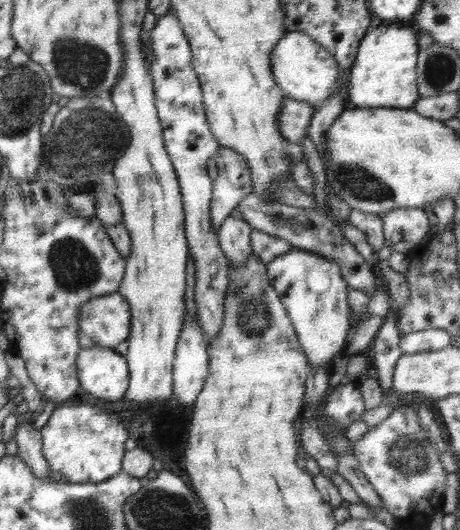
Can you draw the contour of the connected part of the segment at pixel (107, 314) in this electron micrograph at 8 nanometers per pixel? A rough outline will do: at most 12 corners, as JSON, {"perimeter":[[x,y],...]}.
{"perimeter":[[119,291],[79,307],[76,327],[114,349],[131,333],[129,304]]}

